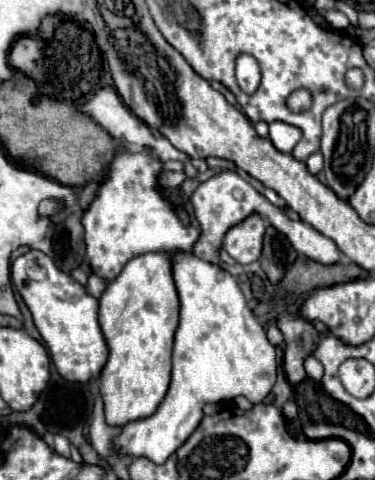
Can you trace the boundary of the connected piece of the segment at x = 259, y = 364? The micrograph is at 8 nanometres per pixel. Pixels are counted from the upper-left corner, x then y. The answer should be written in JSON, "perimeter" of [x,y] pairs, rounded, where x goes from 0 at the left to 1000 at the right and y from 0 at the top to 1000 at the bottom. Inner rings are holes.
{"perimeter":[[[315,313],[293,338],[288,367],[219,450],[229,546],[245,567],[299,588],[336,546],[389,525],[443,525],[459,538],[459,579],[480,625],[480,671],[464,700],[459,796],[437,838],[384,875],[331,888],[309,929],[331,946],[384,950],[416,967],[443,963],[544,871],[539,850],[565,838],[656,825],[672,842],[709,829],[736,796],[736,738],[704,683],[656,633],[629,579],[587,554],[517,533],[533,479],[491,471],[459,425],[432,408],[421,367],[432,333],[400,313]]]}

